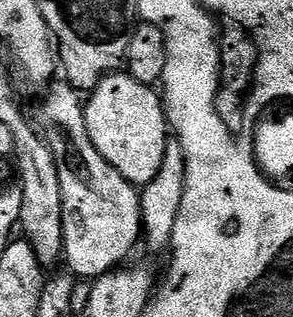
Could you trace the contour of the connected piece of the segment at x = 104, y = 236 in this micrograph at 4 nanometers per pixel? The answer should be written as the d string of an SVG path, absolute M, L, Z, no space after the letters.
M66 82L52 83L46 92L43 120L51 128L60 128L67 139L67 145L63 152L61 148L58 157L65 264L72 268L70 271L76 277L98 278L126 265L139 240L141 244L144 235L141 192L113 166L109 166L97 146L93 146L87 129L87 110L80 93Z

